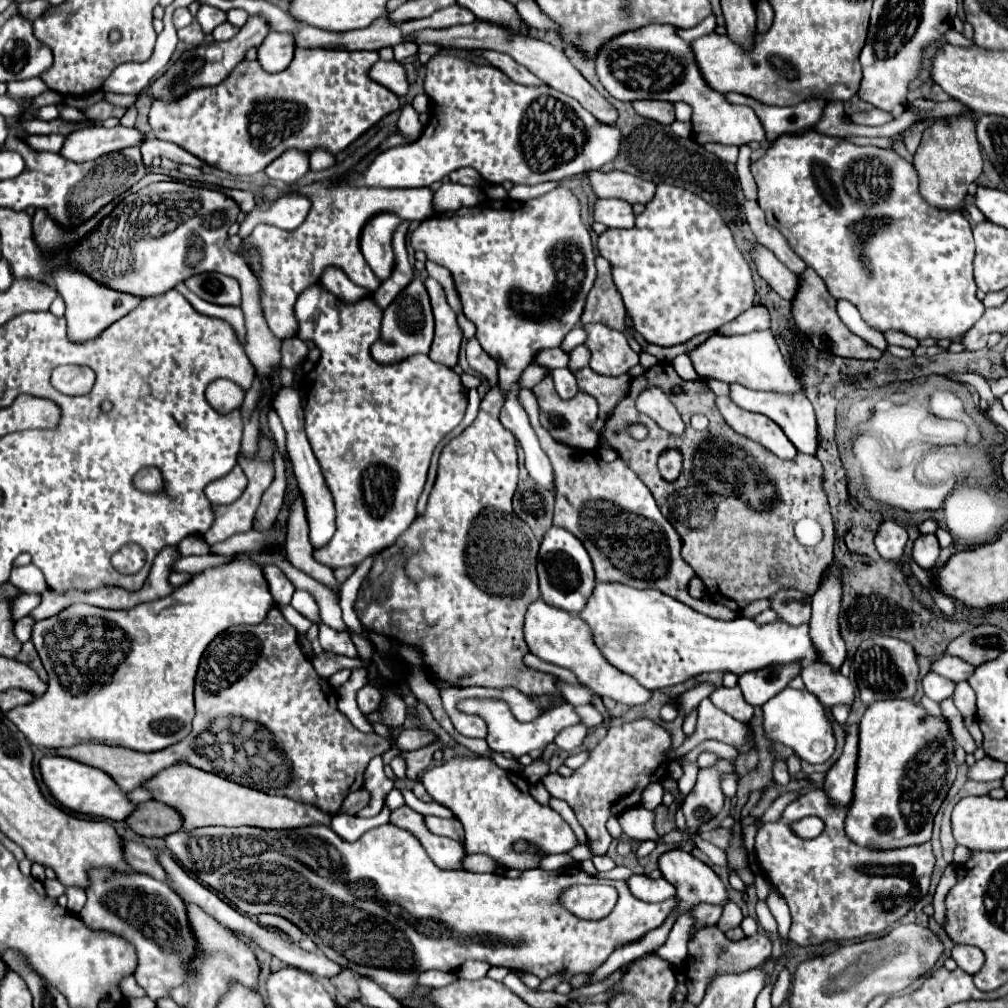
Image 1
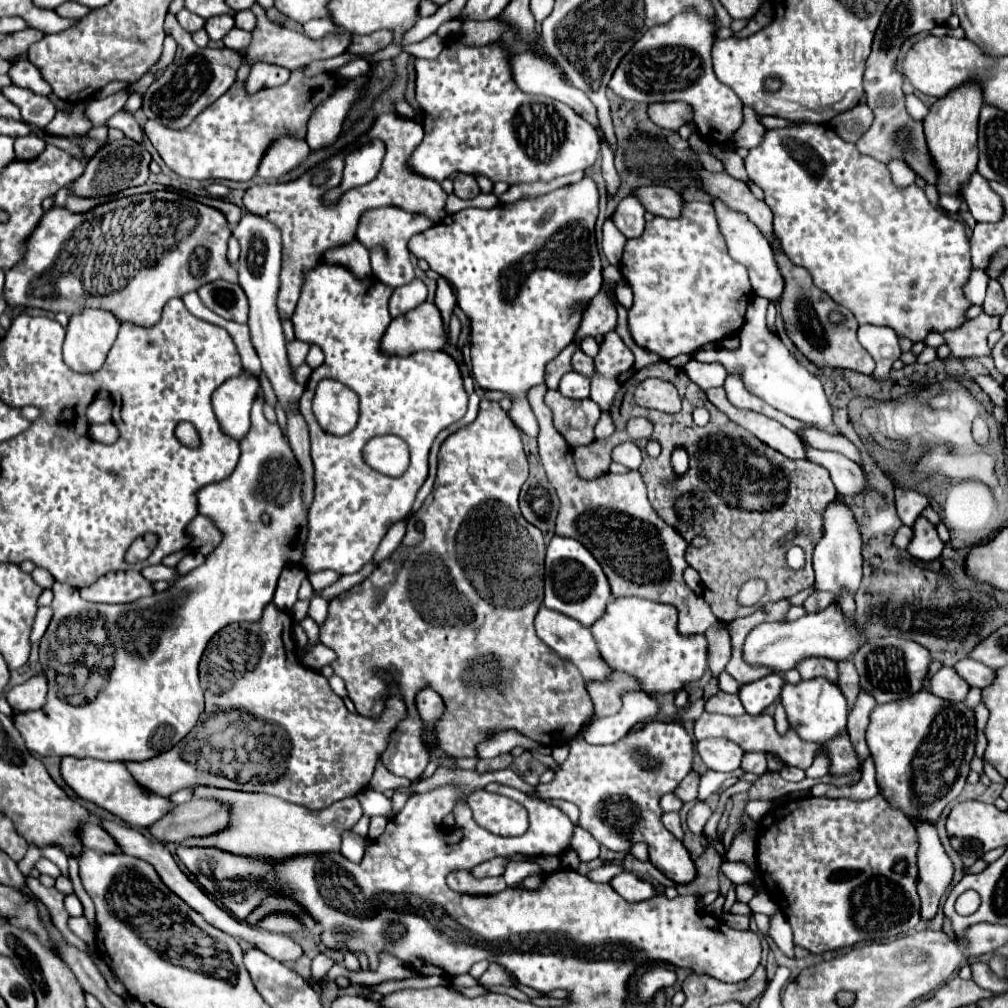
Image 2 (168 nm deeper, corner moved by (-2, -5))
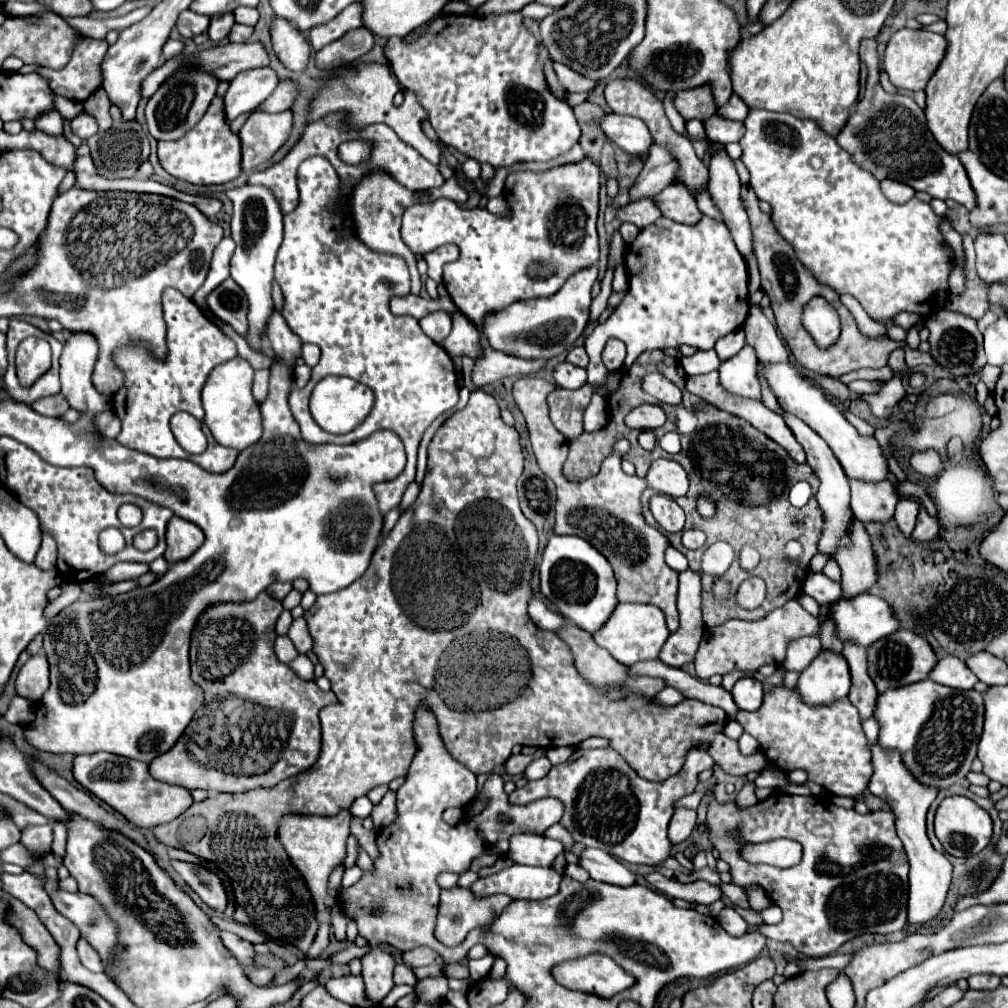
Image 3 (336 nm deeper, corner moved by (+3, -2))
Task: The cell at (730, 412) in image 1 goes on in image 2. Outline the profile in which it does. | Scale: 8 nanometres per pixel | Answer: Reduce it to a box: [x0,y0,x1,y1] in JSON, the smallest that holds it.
[705,388,807,460]

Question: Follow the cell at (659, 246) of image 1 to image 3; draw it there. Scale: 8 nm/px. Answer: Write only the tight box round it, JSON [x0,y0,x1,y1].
[584,215,748,395]

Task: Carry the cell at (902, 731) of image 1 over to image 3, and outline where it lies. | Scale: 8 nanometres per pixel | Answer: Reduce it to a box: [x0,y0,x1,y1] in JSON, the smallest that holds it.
[874,679,984,789]

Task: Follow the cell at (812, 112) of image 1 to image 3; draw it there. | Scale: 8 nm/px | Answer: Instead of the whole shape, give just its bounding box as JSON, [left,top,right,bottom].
[704,115,746,145]

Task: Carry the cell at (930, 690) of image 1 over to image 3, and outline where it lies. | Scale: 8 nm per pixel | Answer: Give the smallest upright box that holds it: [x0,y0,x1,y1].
[930,655,978,689]

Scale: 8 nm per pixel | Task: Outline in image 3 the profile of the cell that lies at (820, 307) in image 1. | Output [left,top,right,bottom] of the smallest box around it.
[742,185,898,377]

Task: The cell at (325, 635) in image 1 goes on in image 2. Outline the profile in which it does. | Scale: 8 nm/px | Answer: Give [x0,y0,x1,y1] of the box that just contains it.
[309,596,327,622]

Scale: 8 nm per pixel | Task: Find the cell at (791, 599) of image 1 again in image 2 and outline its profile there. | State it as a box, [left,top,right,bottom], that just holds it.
[805,592,835,612]

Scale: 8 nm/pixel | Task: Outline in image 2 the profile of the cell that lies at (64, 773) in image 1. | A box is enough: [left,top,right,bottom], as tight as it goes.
[61,758,173,828]

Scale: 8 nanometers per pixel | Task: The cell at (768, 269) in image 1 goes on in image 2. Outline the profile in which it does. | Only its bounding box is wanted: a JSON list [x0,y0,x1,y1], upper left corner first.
[713,198,783,302]

